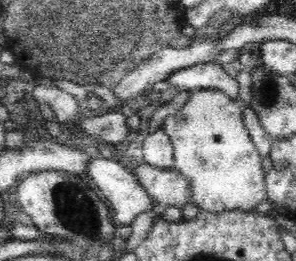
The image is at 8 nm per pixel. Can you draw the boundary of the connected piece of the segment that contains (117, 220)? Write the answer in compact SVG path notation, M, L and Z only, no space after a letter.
M108 157L92 158L85 169L83 178L92 180L92 183L110 201L114 212L116 212L113 217L114 223L122 233L126 233L132 220L136 219L136 215L140 215L144 211L154 211L160 215L163 213L162 207L149 197L148 192L141 187L139 181L134 177L132 168L116 159L109 159Z

